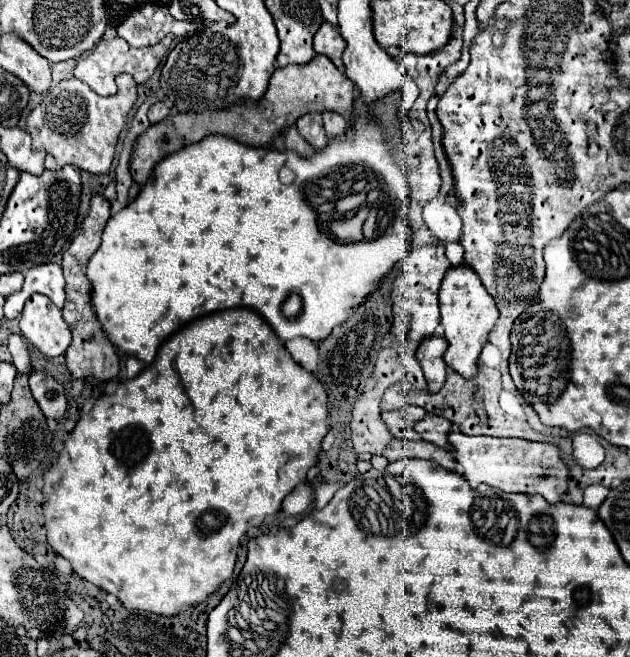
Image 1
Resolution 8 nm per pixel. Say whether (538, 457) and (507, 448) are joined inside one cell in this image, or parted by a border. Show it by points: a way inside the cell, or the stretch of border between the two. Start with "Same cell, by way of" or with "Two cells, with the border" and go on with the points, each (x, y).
Same cell, by way of (519, 458)

